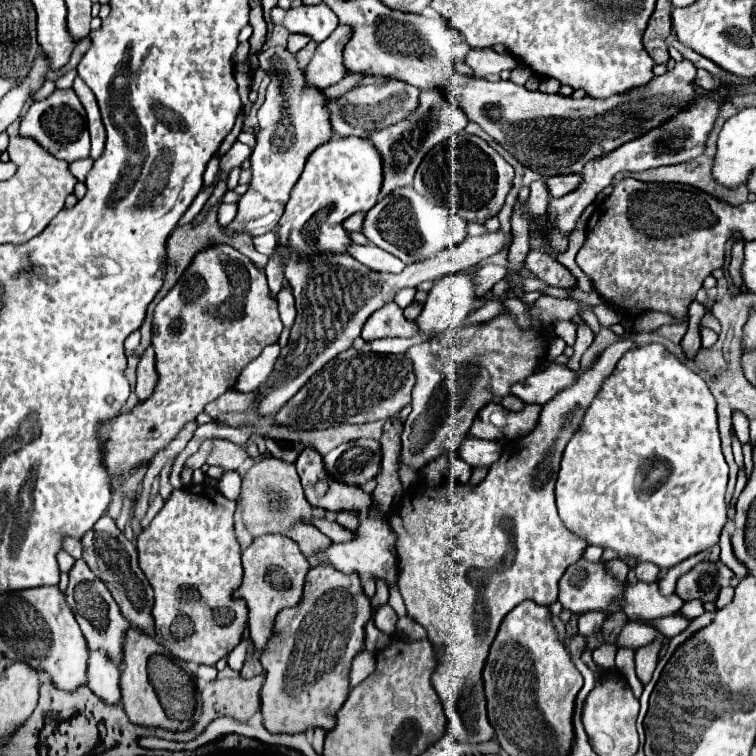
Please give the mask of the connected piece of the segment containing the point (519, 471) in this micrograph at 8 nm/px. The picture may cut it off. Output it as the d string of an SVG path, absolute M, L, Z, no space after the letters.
M629 340L615 342L599 356L593 368L581 374L575 388L567 388L567 392L559 392L555 400L549 400L543 406L535 430L509 442L501 458L491 464L489 474L479 484L448 482L435 488L419 487L417 494L403 494L397 508L387 516L387 522L397 536L395 550L399 556L399 590L407 606L407 616L427 630L427 636L437 650L439 664L433 672L433 688L445 706L447 732L459 742L485 742L493 738L481 674L501 620L523 600L535 600L545 606L557 602L563 572L581 558L587 546L585 540L567 532L557 514L555 482L559 462L567 442L573 438L573 432L577 432L587 408L595 400L595 394L601 390L603 380L611 376L615 364L629 348L633 348L633 342Z

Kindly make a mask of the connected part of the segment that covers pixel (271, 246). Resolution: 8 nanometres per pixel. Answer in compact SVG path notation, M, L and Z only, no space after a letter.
M269 232L269 234L257 236L257 238L255 238L255 248L257 248L261 254L271 256L273 250L277 248L277 234L275 234L275 232Z

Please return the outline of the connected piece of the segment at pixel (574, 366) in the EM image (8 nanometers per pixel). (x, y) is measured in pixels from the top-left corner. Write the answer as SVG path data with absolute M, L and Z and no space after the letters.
M585 323L578 325L577 336L573 345L574 354L567 363L569 368L575 371L580 368L581 357L592 344L593 340L594 334L591 328Z

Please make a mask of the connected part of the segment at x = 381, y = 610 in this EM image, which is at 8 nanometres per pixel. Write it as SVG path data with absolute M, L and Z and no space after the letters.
M389 604L377 606L377 608L375 608L375 614L373 614L373 620L375 620L375 626L377 626L381 632L395 634L397 614L395 614L395 610L393 610Z

